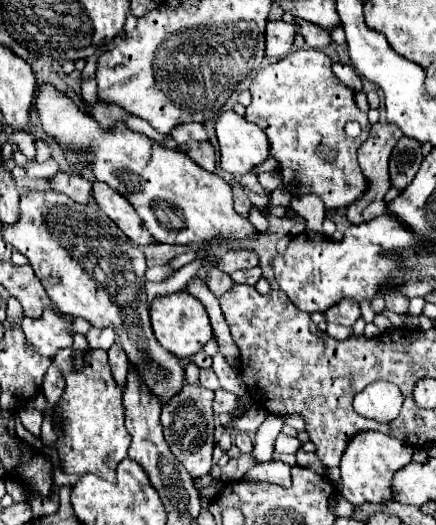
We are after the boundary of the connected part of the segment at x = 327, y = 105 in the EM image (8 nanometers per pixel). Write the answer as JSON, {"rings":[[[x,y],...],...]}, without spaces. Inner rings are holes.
{"rings":[[[300,48],[282,60],[268,64],[266,68],[258,70],[250,84],[252,102],[246,108],[244,118],[248,122],[258,124],[268,140],[270,140],[270,158],[278,162],[282,186],[292,196],[304,196],[304,194],[316,194],[322,198],[326,208],[340,208],[350,206],[354,200],[358,200],[366,192],[366,180],[358,166],[356,152],[362,146],[362,142],[368,138],[370,122],[368,116],[362,114],[354,104],[354,92],[346,88],[332,72],[332,60],[314,48]],[[348,120],[356,120],[362,126],[362,134],[358,138],[350,138],[344,132],[344,124]]]}

